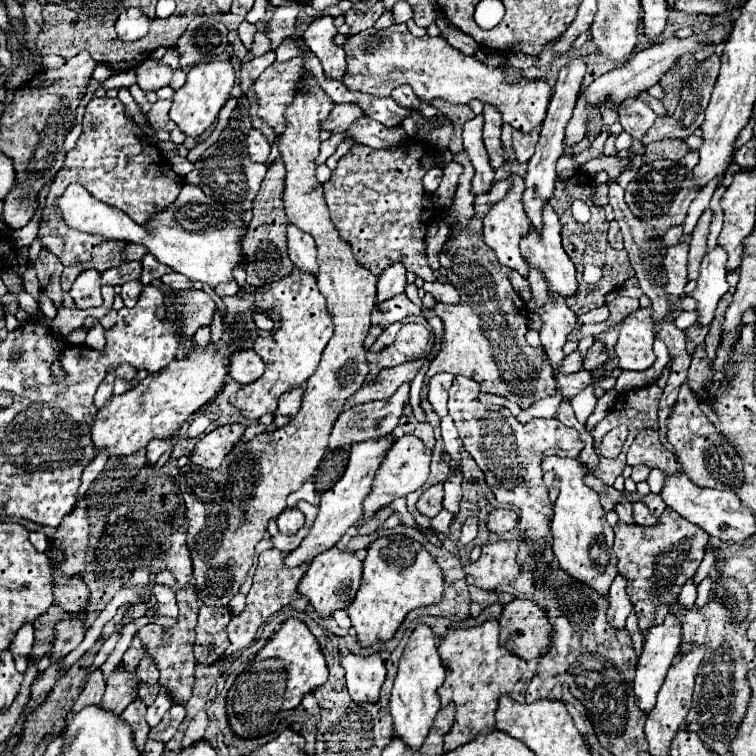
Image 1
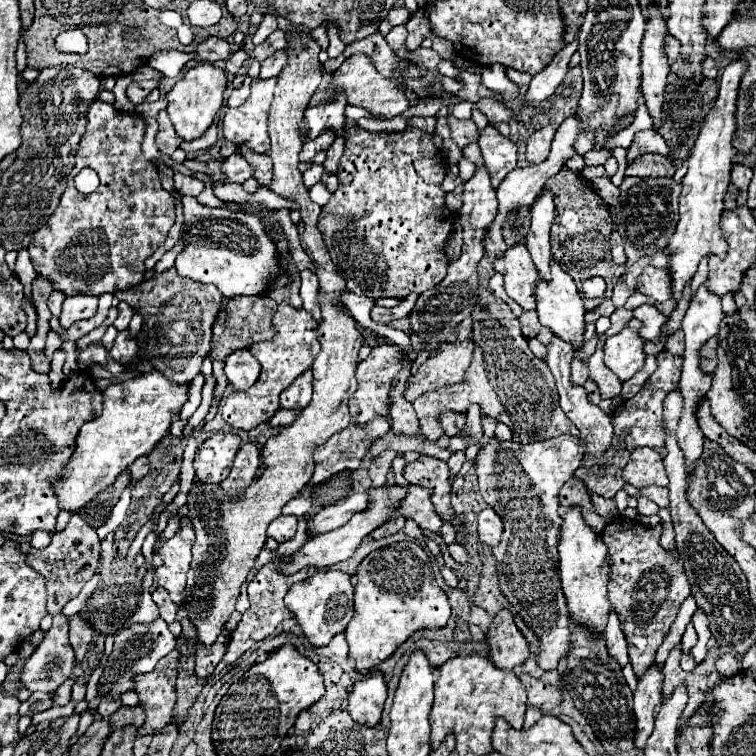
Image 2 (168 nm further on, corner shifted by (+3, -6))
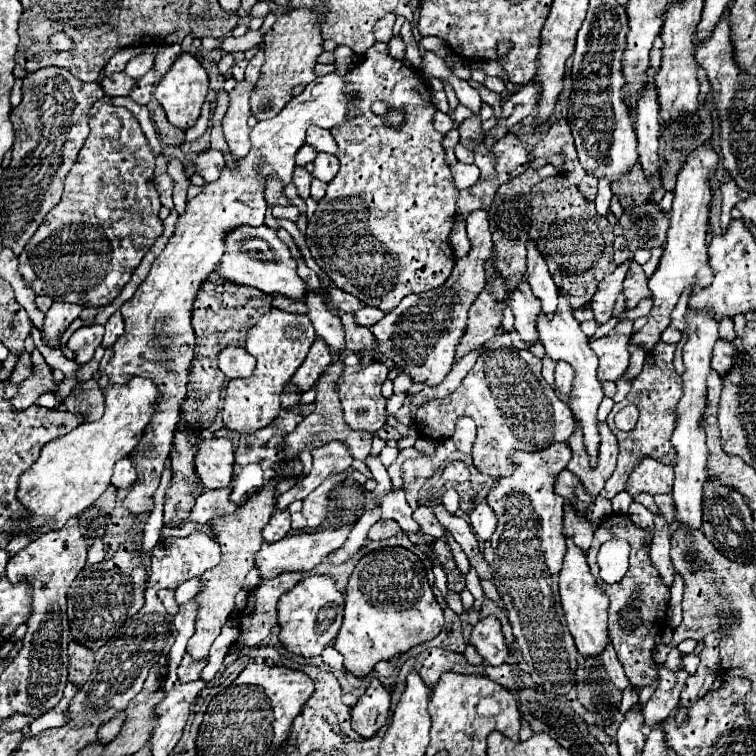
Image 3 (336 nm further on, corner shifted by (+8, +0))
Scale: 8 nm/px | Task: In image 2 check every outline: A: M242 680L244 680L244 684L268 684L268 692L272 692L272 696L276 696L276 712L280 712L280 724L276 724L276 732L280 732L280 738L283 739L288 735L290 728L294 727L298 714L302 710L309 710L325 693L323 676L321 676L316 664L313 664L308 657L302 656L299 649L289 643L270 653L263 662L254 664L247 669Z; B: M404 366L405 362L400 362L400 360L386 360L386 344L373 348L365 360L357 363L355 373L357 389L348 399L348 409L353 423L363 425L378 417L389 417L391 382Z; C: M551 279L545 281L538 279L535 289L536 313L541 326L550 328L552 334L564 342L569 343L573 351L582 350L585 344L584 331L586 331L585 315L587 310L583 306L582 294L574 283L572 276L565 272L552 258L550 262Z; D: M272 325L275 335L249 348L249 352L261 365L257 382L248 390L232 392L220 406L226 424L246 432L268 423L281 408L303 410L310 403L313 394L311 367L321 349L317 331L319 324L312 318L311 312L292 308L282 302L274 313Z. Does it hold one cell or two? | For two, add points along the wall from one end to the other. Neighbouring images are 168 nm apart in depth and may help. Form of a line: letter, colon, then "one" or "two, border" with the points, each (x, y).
A: one
B: one
C: one
D: two, border (310, 369), (308, 368), (304, 371), (279, 395), (280, 408)

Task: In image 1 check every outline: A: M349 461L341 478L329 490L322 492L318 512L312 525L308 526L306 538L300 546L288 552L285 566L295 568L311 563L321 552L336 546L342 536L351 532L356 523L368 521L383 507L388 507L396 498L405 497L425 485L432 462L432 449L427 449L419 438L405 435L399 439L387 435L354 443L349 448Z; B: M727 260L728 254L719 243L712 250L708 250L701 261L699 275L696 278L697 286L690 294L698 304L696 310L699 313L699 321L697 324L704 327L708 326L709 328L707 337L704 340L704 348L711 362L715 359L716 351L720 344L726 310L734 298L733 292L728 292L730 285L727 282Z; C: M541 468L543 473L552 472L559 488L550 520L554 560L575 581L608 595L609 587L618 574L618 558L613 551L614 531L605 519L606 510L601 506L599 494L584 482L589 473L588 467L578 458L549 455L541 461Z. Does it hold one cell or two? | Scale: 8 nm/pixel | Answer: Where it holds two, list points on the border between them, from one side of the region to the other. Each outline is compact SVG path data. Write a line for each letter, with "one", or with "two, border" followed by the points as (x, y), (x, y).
A: two, border (394, 439), (375, 471), (371, 489), (363, 500), (360, 520)
B: two, border (727, 292), (718, 300), (709, 325)
C: one

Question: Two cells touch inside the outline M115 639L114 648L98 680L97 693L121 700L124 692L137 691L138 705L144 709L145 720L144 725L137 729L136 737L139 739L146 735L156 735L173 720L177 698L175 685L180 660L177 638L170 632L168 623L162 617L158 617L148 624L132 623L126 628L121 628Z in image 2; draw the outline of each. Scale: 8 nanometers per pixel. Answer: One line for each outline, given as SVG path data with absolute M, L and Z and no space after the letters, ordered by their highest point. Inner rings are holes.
M162 617L156 618L153 622L146 624L130 624L126 628L121 628L114 640L114 648L108 656L108 662L104 664L102 676L97 684L98 694L102 696L110 695L114 700L121 700L124 692L136 691L135 679L139 674L152 672L161 658L177 649L178 643L176 636L170 632L168 623Z
M174 649L158 661L152 672L136 676L138 705L143 707L145 713L144 725L137 729L137 739L146 735L156 735L173 720L179 660L180 653Z

